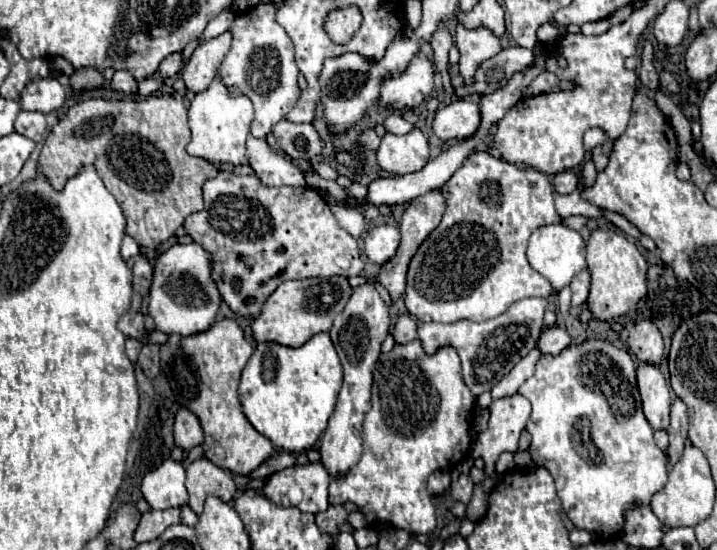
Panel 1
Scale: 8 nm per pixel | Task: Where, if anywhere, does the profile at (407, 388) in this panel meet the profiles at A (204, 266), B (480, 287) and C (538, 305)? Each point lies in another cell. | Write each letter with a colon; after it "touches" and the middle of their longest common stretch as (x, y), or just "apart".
A: apart
B: apart
C: touches (457, 356)

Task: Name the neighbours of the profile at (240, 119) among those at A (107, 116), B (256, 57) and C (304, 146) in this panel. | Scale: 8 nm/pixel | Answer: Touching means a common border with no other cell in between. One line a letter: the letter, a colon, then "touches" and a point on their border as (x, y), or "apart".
A: touches (189, 141)
B: touches (238, 96)
C: apart

